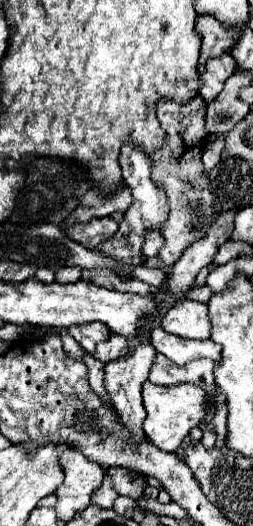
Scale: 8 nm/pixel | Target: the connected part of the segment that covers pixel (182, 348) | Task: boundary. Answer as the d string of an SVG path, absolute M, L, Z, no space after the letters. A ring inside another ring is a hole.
M161 327L151 329L151 343L161 355L171 359L179 367L193 361L193 359L201 359L201 357L209 357L217 363L219 353L221 353L221 345L217 345L211 339L205 339L205 341L179 339L179 337L163 331Z

